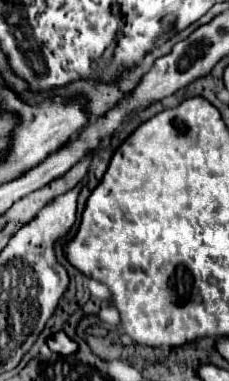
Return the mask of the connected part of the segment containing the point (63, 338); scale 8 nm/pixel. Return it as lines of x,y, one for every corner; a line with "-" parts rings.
57,332
55,336
51,336
51,338
47,340
47,344
49,344
49,348
51,348
53,352
63,354
63,356
75,354
75,352
79,350
79,346
77,346
65,332

